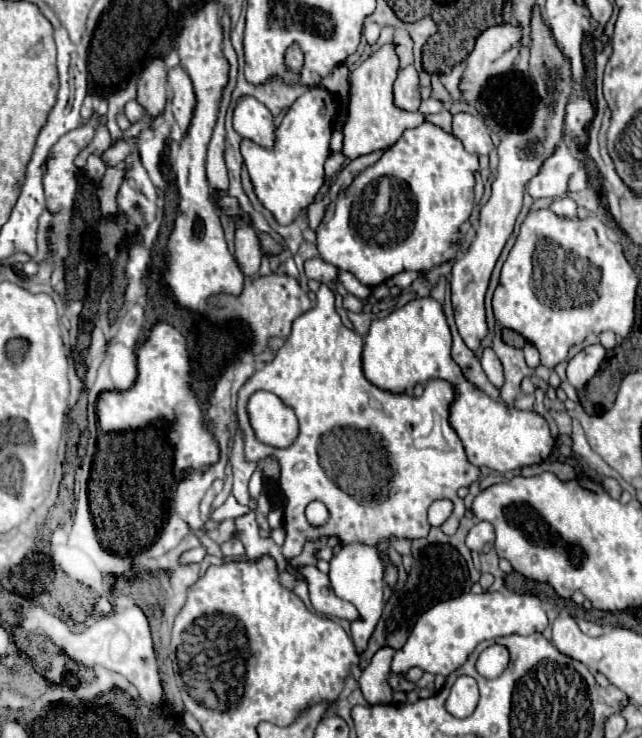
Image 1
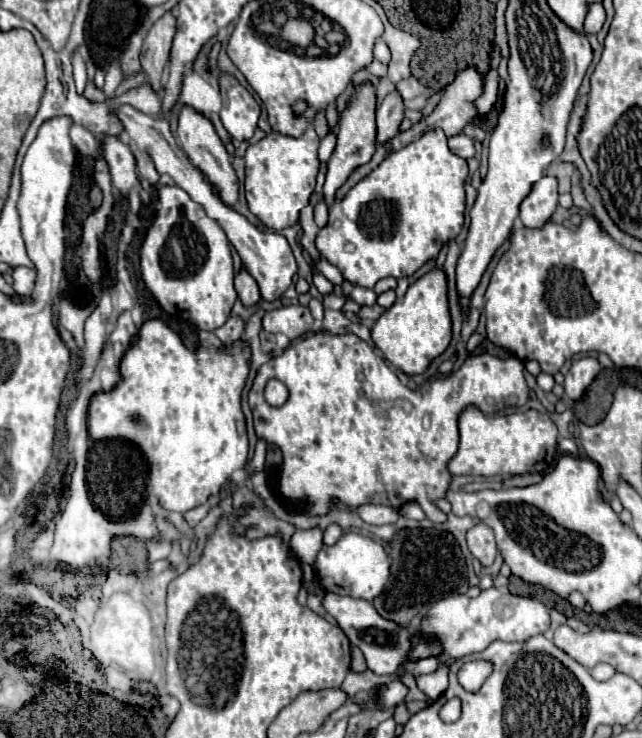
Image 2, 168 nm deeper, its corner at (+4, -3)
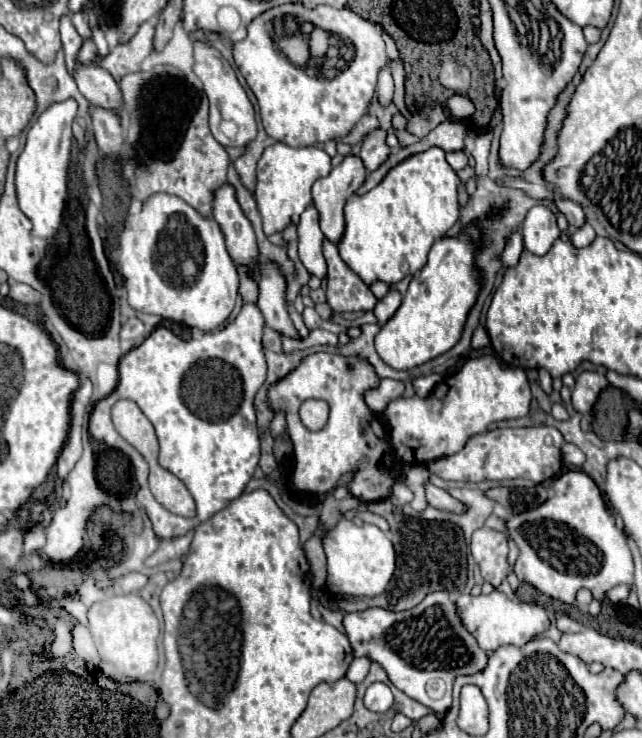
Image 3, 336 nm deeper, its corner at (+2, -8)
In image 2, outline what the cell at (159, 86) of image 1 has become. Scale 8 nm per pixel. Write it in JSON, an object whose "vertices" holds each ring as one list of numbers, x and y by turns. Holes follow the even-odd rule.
{"vertices":[[167,11,147,33,141,49,141,69,149,75,149,83,155,91,161,89,161,77,169,59,171,43,175,37,175,13]]}

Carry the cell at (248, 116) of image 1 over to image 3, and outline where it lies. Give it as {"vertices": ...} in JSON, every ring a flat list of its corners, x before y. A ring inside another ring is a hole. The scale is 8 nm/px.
{"vertices":[[195,42,195,64,193,64,193,72,201,80,203,90,205,90,210,103,209,127,211,132,213,132,213,136,223,146,247,146,255,138,255,134,257,134,255,110,253,110,253,104,251,104,247,92,239,84,239,80,235,76,235,70,219,54,219,50,215,50,209,44]]}

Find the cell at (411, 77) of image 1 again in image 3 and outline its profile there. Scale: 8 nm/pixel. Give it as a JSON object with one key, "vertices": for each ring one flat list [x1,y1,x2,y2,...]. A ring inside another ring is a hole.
{"vertices":[[375,128,363,140,363,148,361,148,359,156,361,156,361,160,363,160,363,164,365,164,365,168,369,172,375,170,375,168,379,168,387,160,389,152,391,152,389,146,387,146,387,142,385,142,385,138,387,138,387,132,383,128]]}

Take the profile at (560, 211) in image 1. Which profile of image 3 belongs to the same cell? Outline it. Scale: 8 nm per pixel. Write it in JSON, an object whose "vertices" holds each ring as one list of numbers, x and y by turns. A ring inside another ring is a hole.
{"vertices":[[583,224,581,228,577,228,571,236,571,242,577,246,577,248,583,248,583,246,589,246,595,238,595,230,589,226,589,224]]}

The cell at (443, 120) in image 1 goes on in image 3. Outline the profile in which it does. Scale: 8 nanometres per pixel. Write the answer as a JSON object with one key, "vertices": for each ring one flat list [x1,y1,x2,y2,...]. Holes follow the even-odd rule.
{"vertices":[[445,120,441,122,437,128,433,128,423,140,419,140,417,144,411,144,411,146,405,146,393,154,389,154,389,158,375,170,375,172,369,172,367,180,363,182,363,186,355,192,355,194,365,194,367,190,371,190,375,184,379,184,383,180,383,176,395,166,399,164,401,160,405,160,407,156,411,154,417,154,417,152,423,152,431,146,441,146,445,152,453,152,453,150,463,150,463,138,465,138,465,126,459,122,459,120]]}

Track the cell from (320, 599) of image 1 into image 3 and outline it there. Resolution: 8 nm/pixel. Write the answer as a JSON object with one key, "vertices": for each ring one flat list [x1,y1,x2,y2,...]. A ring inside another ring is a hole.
{"vertices":[[433,592,407,612,389,612,383,608,345,612,343,626,353,656,367,656,371,662,381,664,391,684,443,716,451,708,453,680,461,674,479,672,487,664,485,652,463,628,455,612,457,608,447,592]]}

